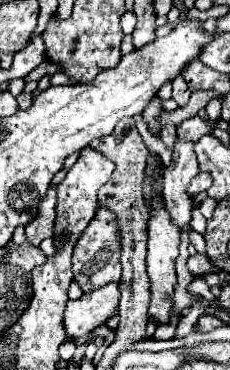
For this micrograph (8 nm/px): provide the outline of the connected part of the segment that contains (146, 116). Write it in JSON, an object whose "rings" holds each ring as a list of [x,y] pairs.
{"rings":[[[155,98],[147,108],[145,108],[145,112],[143,112],[143,120],[147,122],[147,126],[149,126],[149,130],[153,132],[153,134],[159,134],[159,130],[157,130],[157,126],[153,126],[153,118],[157,118],[157,114],[161,112],[161,102],[159,102],[159,98]]]}

